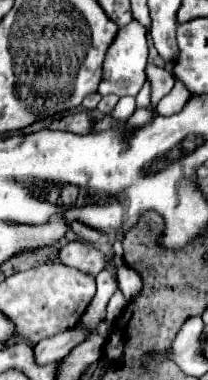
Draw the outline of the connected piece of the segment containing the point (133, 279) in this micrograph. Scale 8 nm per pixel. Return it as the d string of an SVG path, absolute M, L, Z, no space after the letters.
M121 265L117 269L117 279L119 279L119 289L127 297L127 301L133 301L139 295L139 291L143 289L141 275L137 271L127 271L125 265Z

